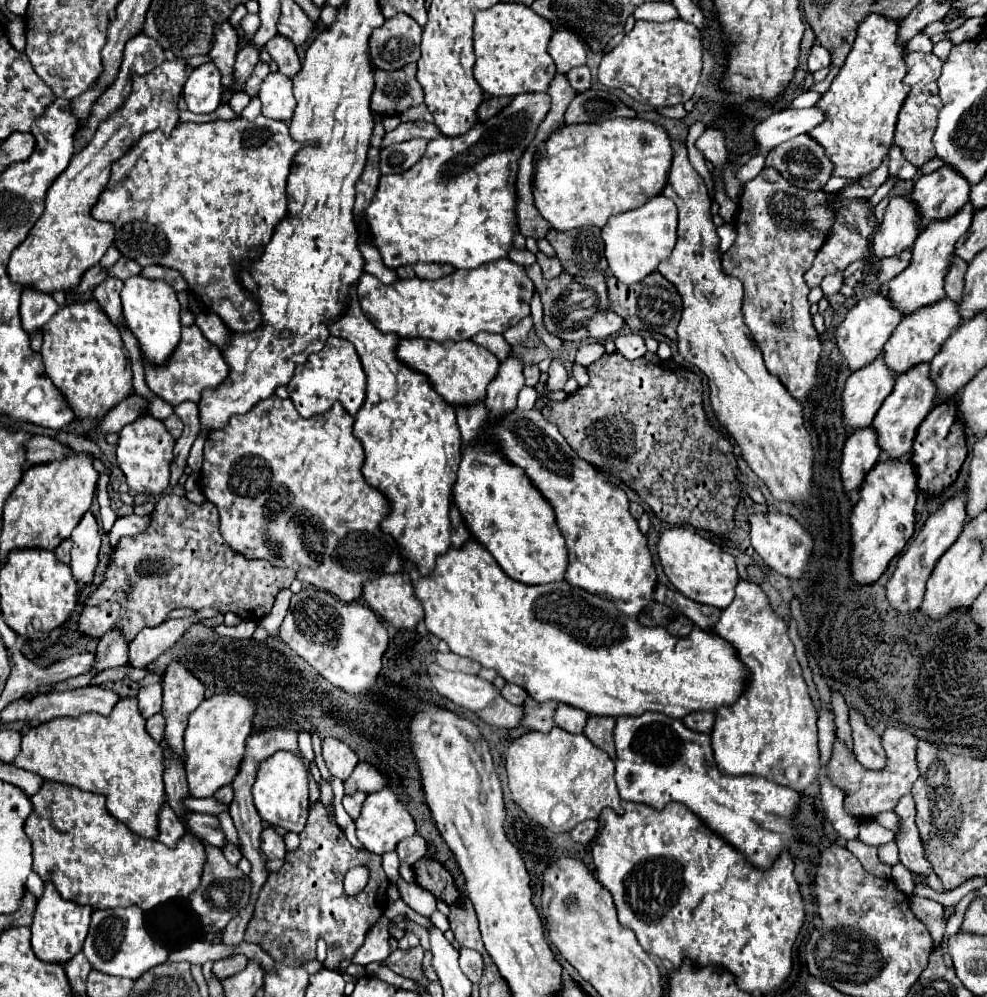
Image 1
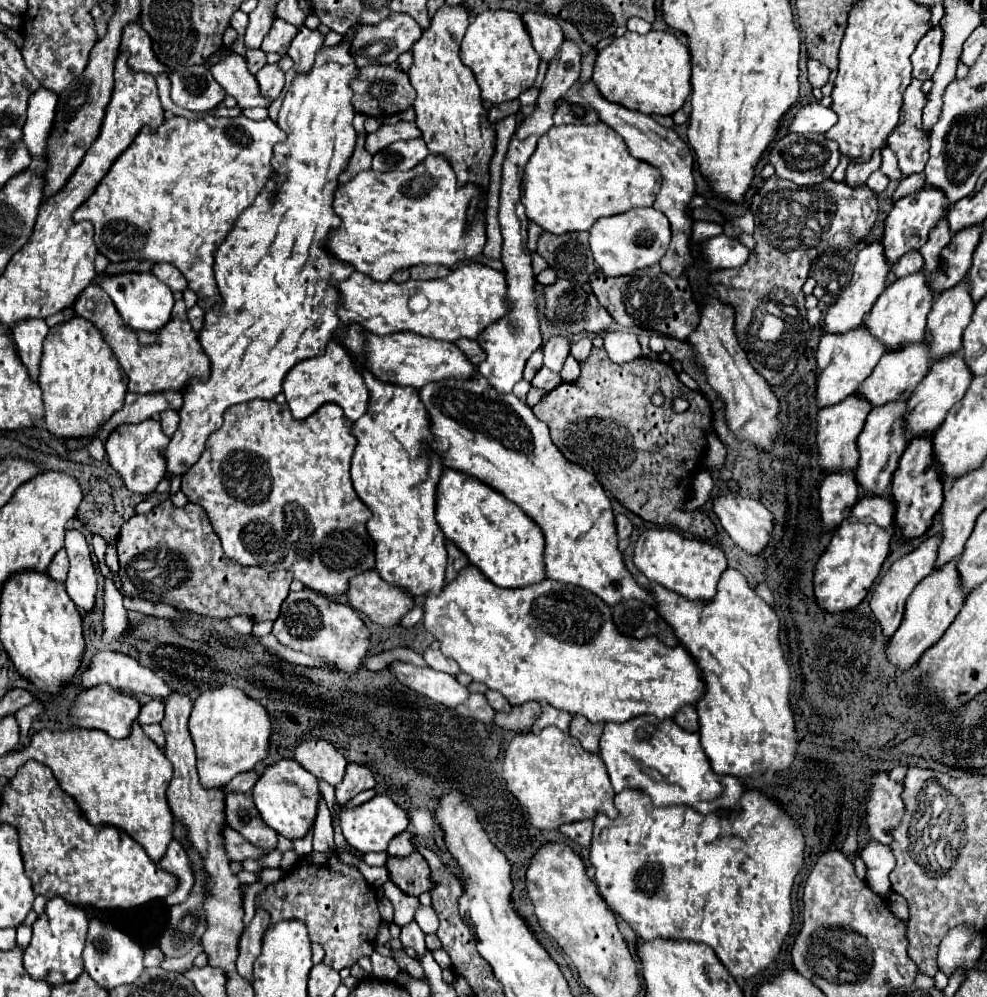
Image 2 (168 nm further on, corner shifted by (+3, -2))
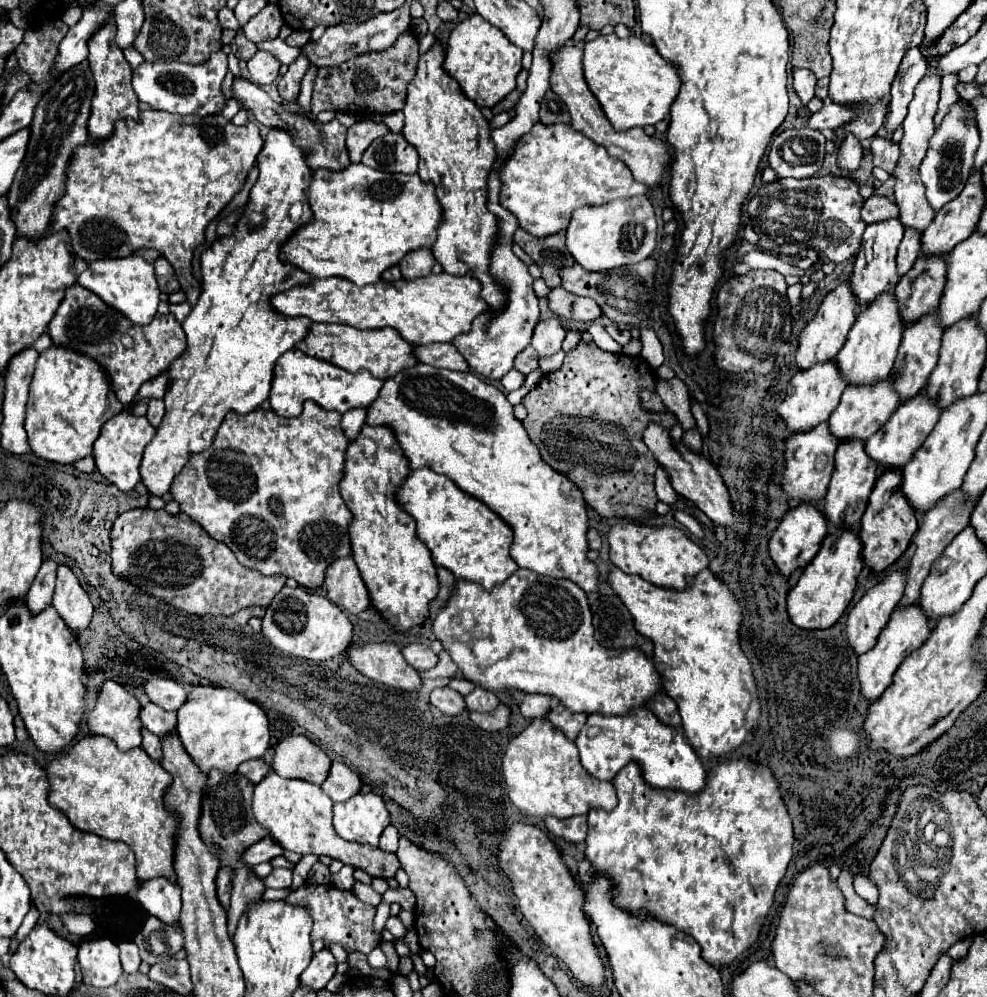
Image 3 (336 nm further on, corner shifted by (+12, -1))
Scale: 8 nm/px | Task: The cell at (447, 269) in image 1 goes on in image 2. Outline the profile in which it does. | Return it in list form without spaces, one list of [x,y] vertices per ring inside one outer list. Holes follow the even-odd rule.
[[[410,267],[410,277],[412,279],[440,279],[440,277],[448,277],[450,269],[448,267]]]

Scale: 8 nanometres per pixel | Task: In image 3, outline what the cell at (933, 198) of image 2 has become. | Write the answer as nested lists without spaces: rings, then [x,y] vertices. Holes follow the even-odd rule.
[[[899,218],[879,222],[879,224],[869,224],[865,228],[863,244],[855,256],[853,274],[849,278],[849,286],[859,308],[867,308],[871,302],[875,302],[879,294],[893,292],[893,288],[897,286],[899,276],[897,276],[897,266],[895,266],[895,254],[897,254],[897,246],[901,238],[903,238],[903,224],[899,222]]]

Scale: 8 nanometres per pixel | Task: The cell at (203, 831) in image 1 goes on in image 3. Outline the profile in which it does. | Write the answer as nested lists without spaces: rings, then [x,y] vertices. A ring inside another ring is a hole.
[[[265,836],[261,842],[253,844],[245,854],[243,854],[243,862],[247,866],[255,866],[255,864],[261,864],[261,862],[271,862],[273,858],[281,856],[283,854],[283,848],[277,846],[277,840],[273,840],[273,836]]]

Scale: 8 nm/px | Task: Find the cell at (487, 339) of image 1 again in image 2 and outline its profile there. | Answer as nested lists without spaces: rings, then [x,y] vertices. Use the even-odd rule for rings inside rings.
[[[458,339],[456,343],[458,343],[458,347],[462,347],[462,351],[466,351],[466,355],[470,355],[470,359],[474,359],[474,365],[480,365],[486,359],[486,353],[478,345],[478,341],[474,341],[474,339]]]

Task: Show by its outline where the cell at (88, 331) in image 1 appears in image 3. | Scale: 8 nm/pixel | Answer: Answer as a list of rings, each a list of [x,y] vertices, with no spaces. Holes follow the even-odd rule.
[[[53,346],[39,354],[29,386],[25,432],[29,436],[31,452],[47,462],[75,464],[93,454],[93,442],[97,440],[101,426],[119,414],[121,408],[121,402],[117,402],[117,396],[109,386],[107,374],[93,358]]]

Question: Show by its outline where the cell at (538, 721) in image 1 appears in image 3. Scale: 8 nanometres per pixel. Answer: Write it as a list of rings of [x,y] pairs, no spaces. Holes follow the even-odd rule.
[[[499,704],[495,710],[487,712],[487,714],[481,714],[481,712],[471,712],[469,718],[475,726],[479,726],[481,730],[487,730],[487,732],[499,732],[507,726],[509,722],[509,708],[505,704]]]

